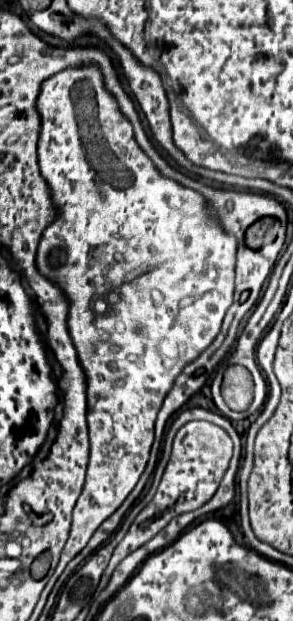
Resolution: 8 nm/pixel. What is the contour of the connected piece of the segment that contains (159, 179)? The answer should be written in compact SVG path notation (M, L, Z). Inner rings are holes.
M80 65L80 67L68 67L66 71L60 71L58 75L52 75L50 79L46 79L46 83L42 83L42 91L36 99L36 111L40 117L40 133L38 133L38 165L40 165L40 175L44 177L44 181L48 183L50 189L50 199L52 205L58 211L58 217L42 231L40 243L38 243L38 251L36 251L36 269L48 277L52 283L56 283L62 293L66 295L68 301L68 333L74 341L76 353L78 353L78 363L86 375L86 399L88 399L88 413L86 413L86 421L88 421L88 435L90 435L90 459L88 459L88 471L86 471L86 483L84 489L76 501L74 513L72 513L72 529L70 529L70 537L66 541L66 547L62 551L60 563L56 567L56 575L66 567L66 563L78 555L84 545L88 543L88 539L92 537L92 533L100 527L100 523L104 519L108 519L120 505L122 501L128 497L128 493L134 489L134 485L138 483L146 461L148 461L148 453L154 441L154 421L156 421L156 413L166 397L166 393L170 391L170 387L174 385L176 377L180 375L180 371L192 363L218 335L224 313L228 311L228 307L232 305L232 293L234 293L234 267L236 267L236 249L238 249L238 241L234 235L226 233L224 227L220 227L220 219L218 213L214 211L214 207L206 203L204 197L184 185L180 185L178 181L162 175L158 171L158 167L150 161L150 157L140 149L140 145L134 139L134 129L132 123L128 121L128 117L120 111L118 101L114 99L114 95L106 89L106 83L102 79L102 71L98 67L92 65Z

